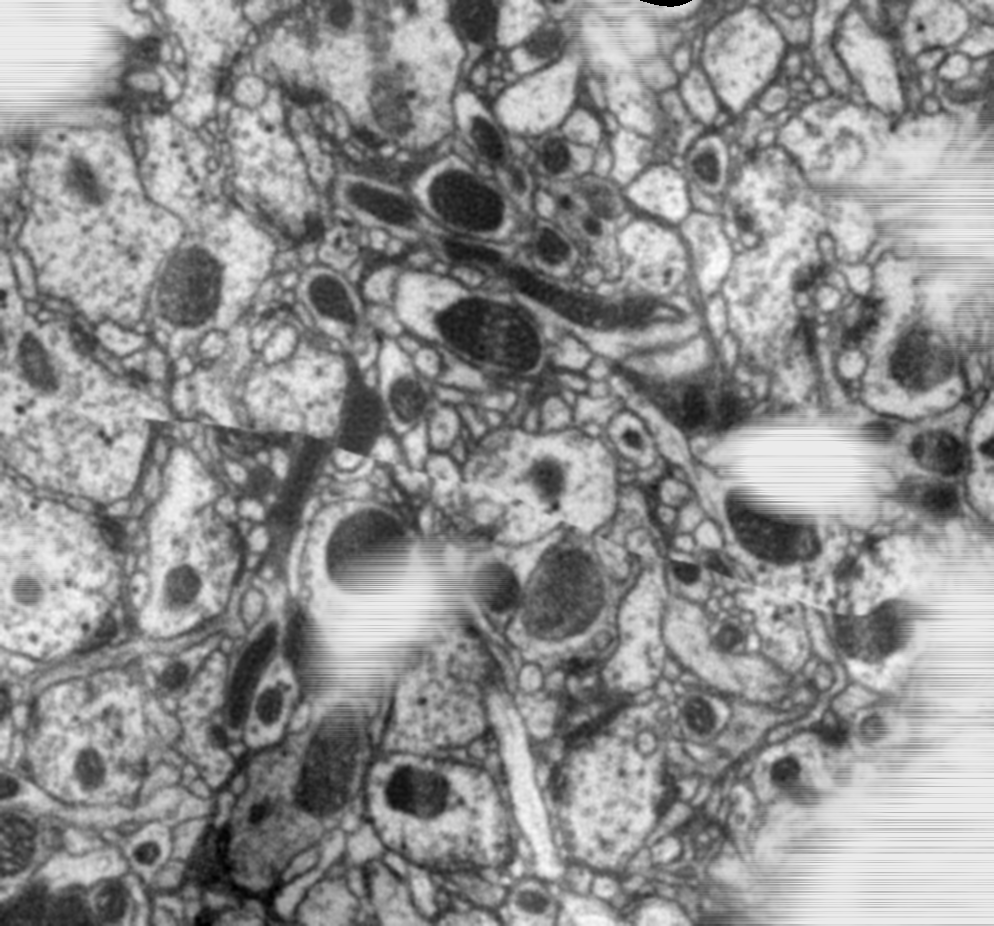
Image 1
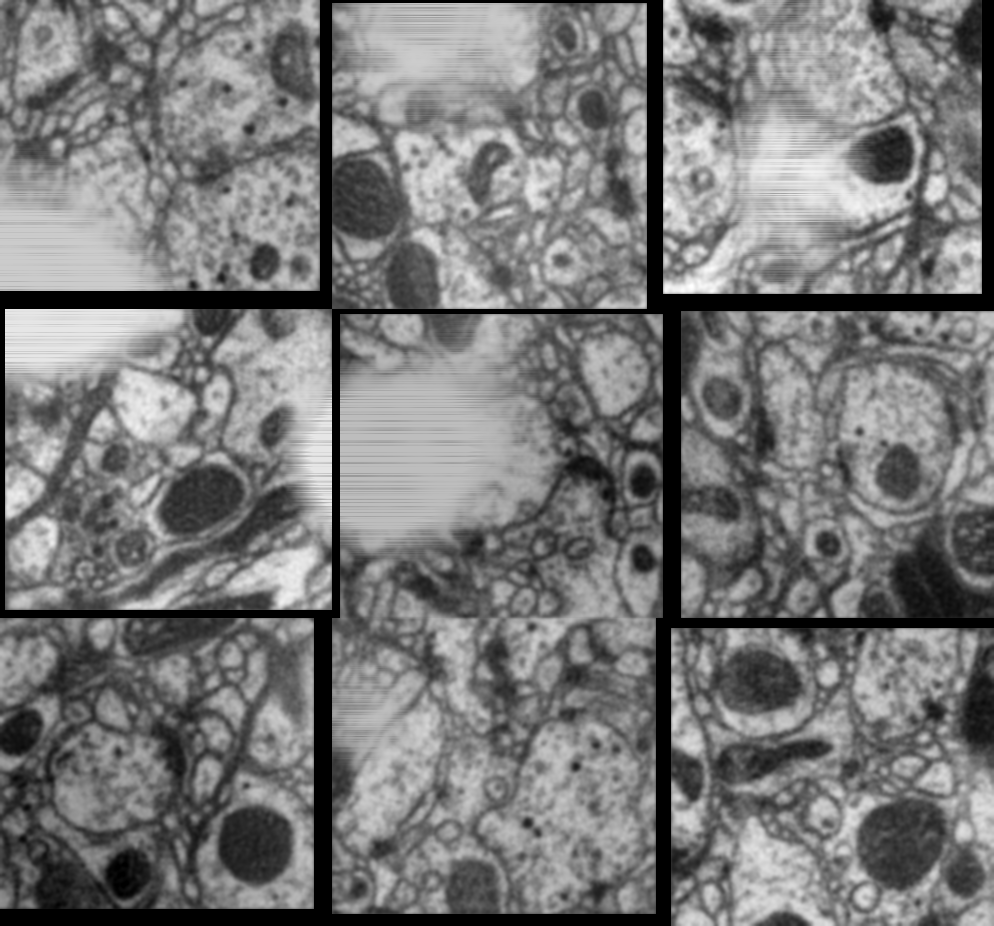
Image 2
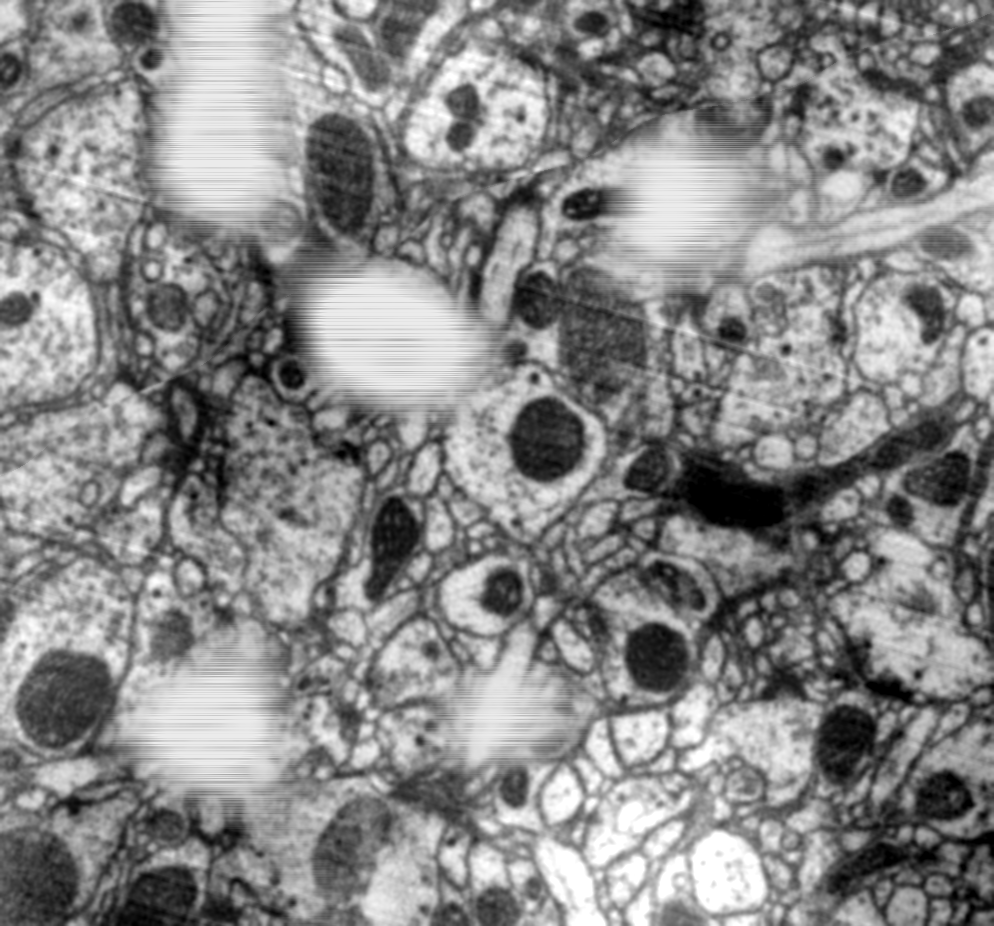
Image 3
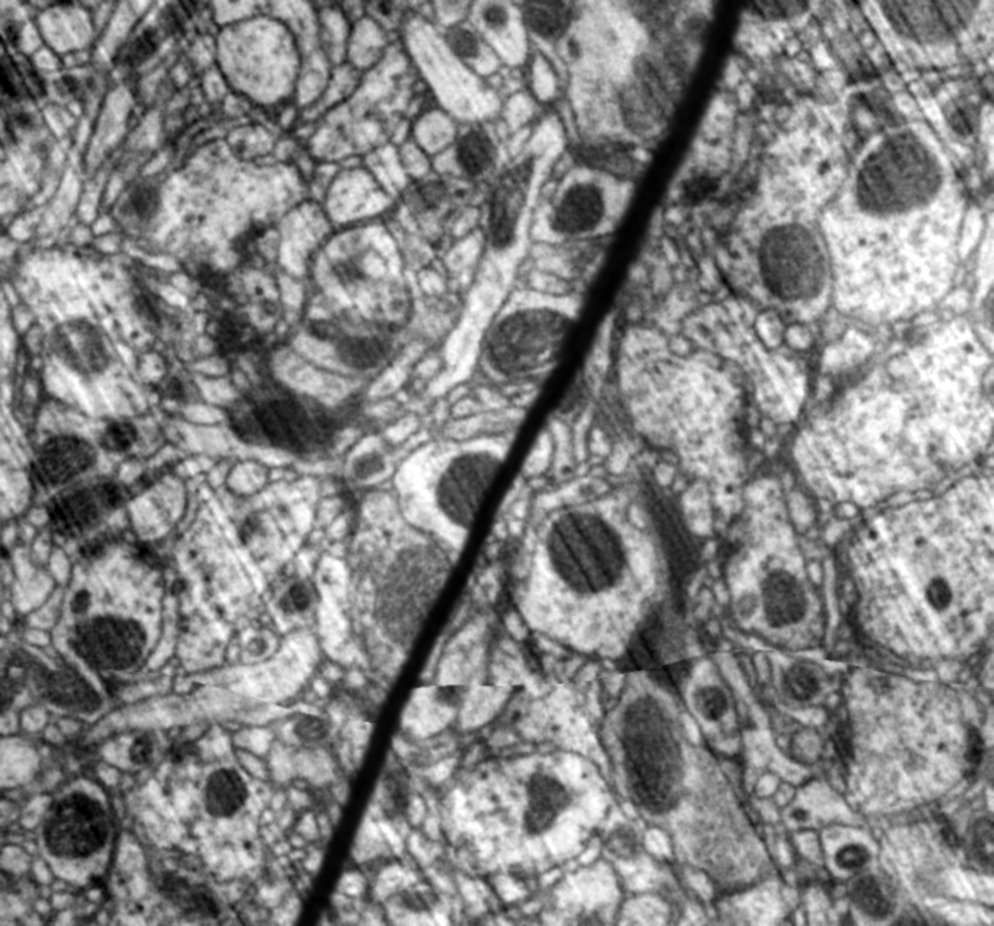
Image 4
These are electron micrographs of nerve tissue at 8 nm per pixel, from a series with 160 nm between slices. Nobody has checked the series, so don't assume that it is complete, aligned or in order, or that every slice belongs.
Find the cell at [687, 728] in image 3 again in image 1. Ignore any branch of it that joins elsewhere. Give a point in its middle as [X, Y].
[710, 252]

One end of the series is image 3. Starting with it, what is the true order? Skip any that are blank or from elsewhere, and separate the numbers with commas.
3, 4, 1, 2

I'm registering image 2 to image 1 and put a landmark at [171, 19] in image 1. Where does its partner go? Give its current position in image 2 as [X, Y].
[499, 620]

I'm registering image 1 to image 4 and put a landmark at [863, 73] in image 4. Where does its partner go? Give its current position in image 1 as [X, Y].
[111, 87]

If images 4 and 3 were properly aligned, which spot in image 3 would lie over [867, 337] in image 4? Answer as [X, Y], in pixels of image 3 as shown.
[109, 554]

